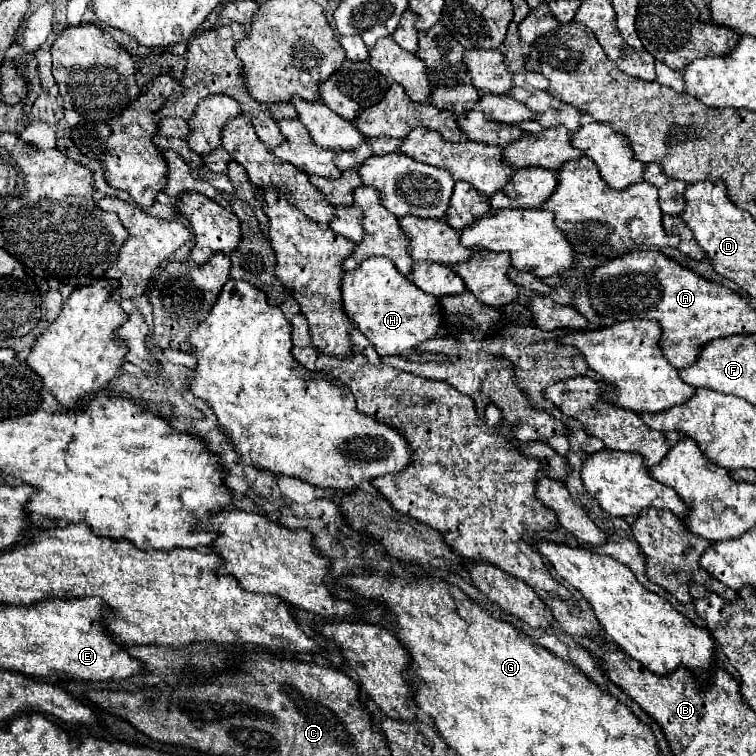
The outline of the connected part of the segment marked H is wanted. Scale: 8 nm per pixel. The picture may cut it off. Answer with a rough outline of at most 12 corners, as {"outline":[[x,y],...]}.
{"outline":[[388,258],[342,278],[346,314],[380,356],[440,360],[438,298]]}

